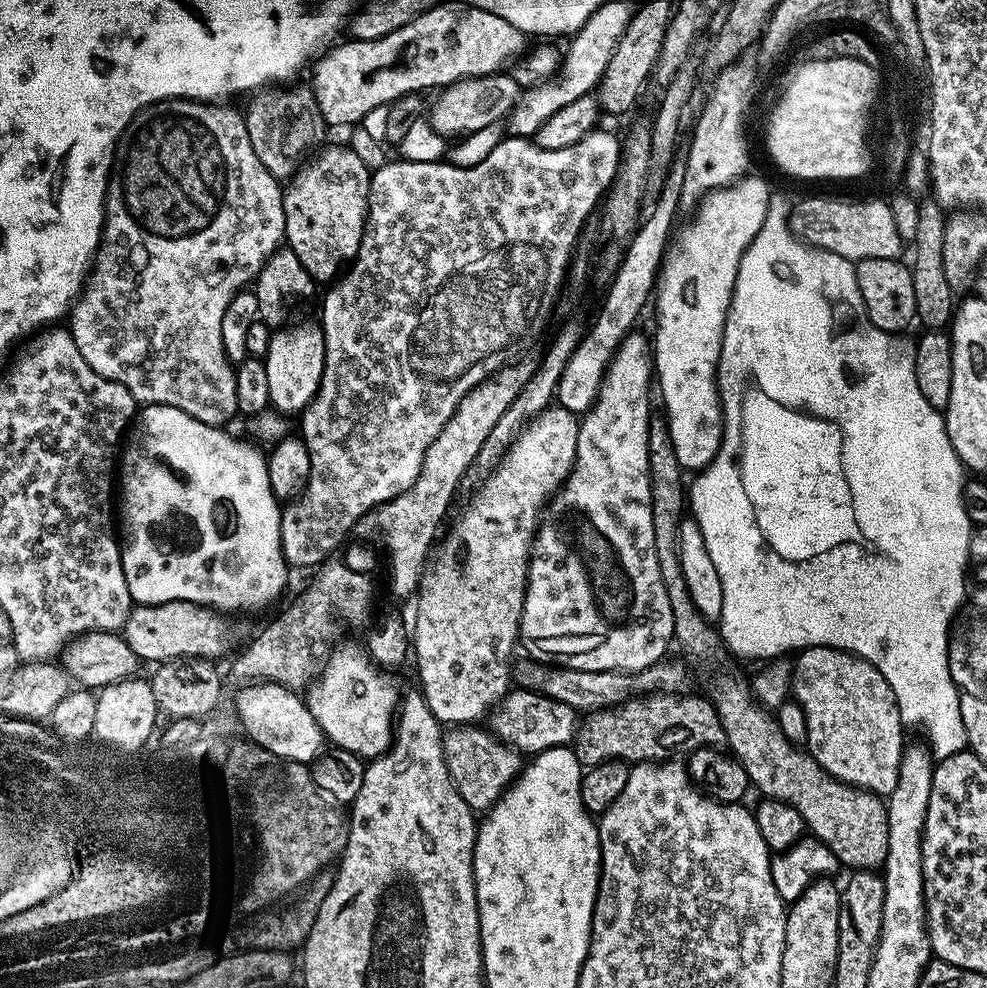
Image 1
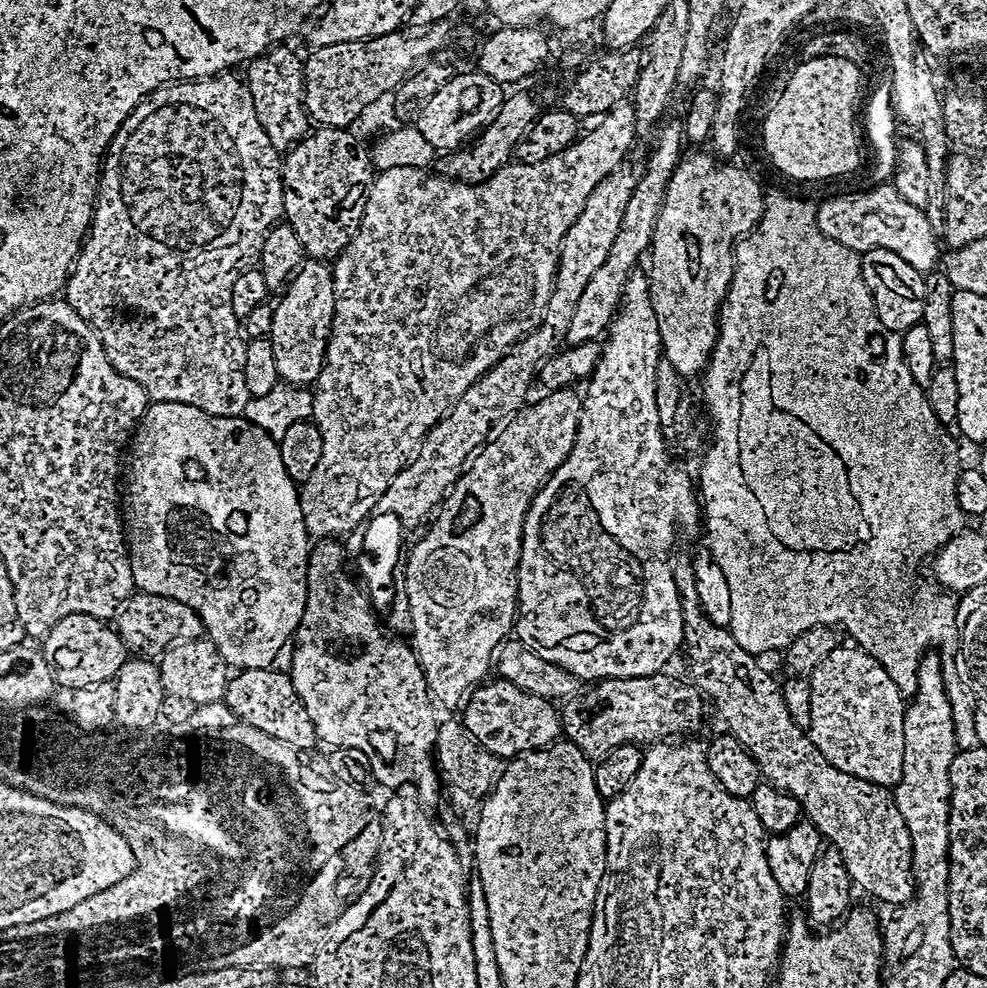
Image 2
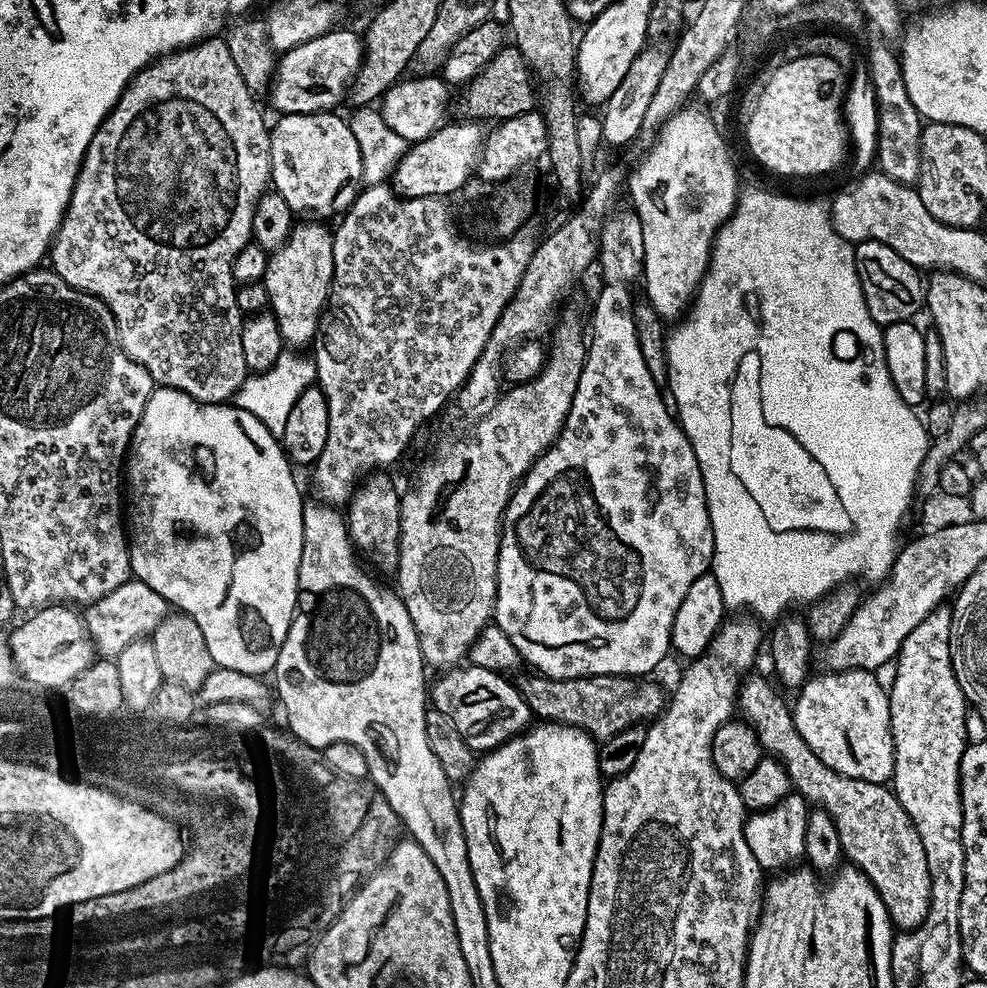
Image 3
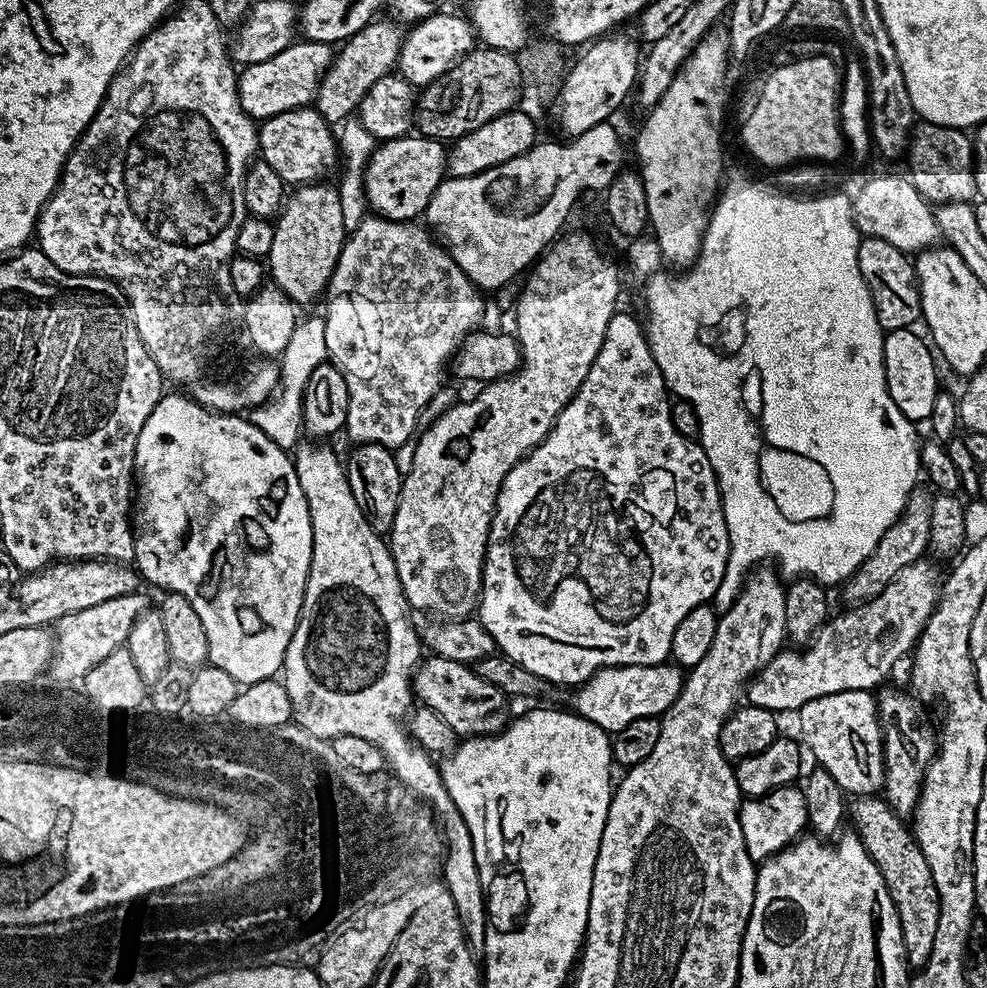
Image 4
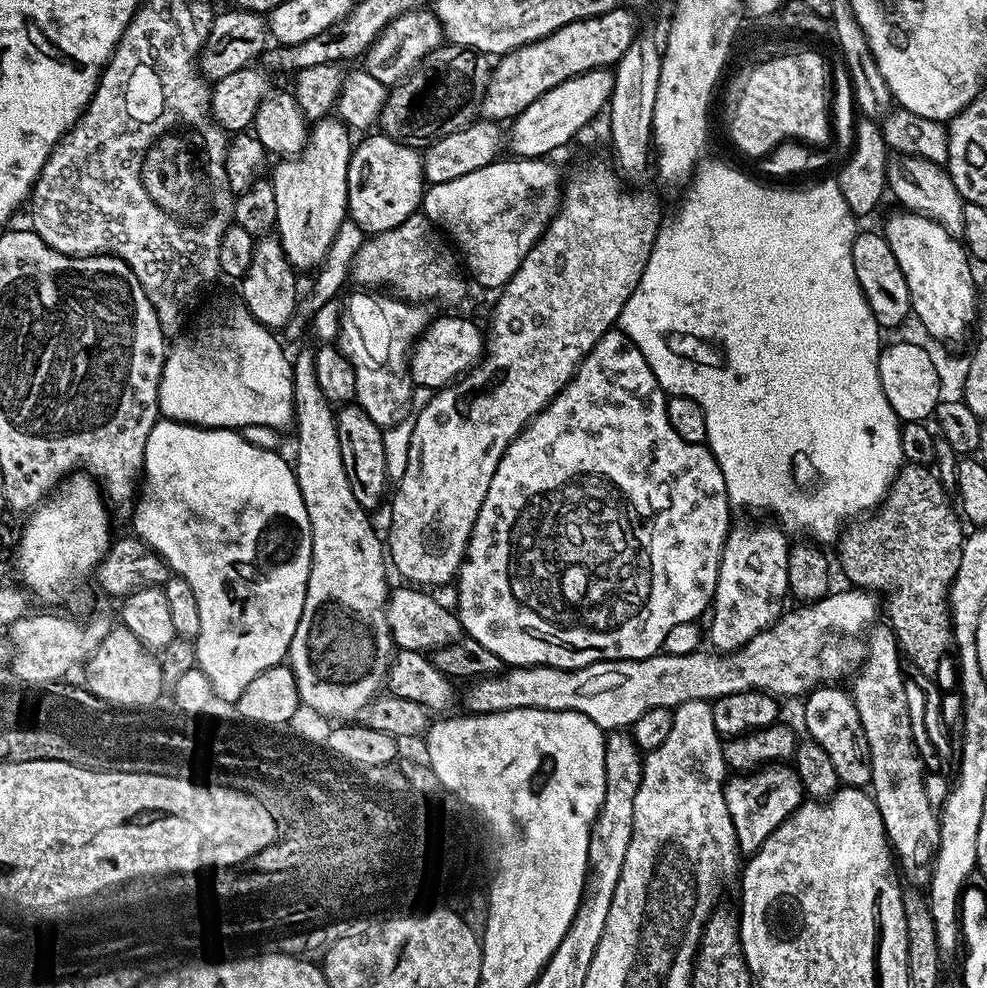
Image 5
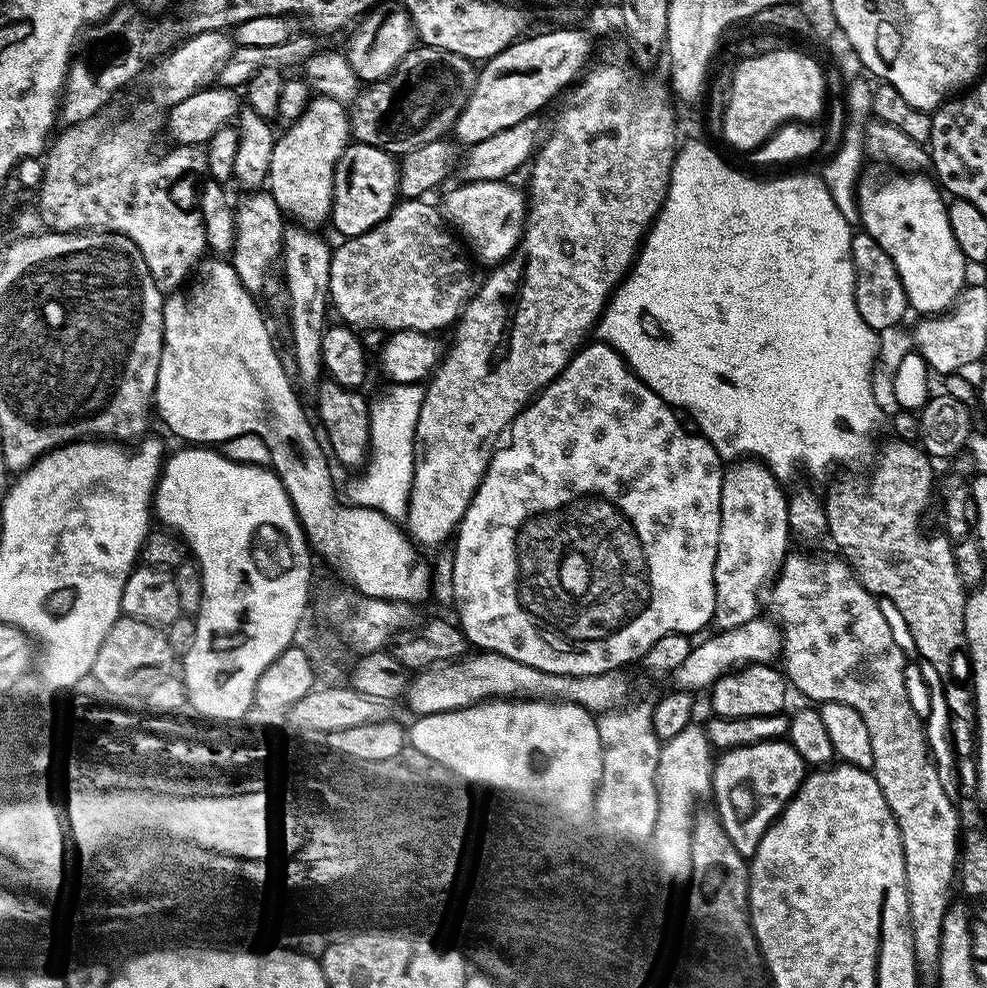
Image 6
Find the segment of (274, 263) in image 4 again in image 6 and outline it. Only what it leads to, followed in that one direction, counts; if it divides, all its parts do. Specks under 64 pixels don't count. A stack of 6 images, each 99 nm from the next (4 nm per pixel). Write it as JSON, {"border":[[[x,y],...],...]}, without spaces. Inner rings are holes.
{"border":[[[313,95],[306,110],[293,124],[279,133],[274,150],[270,154],[270,170],[266,181],[267,191],[272,193],[285,217],[292,216],[297,225],[320,226],[332,215],[332,191],[336,163],[350,143],[349,113],[345,105],[334,98]]]}

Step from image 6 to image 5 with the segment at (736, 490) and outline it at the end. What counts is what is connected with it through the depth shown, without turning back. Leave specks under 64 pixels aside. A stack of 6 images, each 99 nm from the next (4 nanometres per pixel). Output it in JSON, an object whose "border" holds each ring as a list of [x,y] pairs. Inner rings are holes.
{"border":[[[740,524],[729,531],[728,540],[724,543],[724,553],[720,559],[716,594],[712,597],[710,605],[712,625],[706,628],[707,639],[708,636],[712,639],[711,647],[717,653],[739,651],[759,632],[771,627],[785,611],[784,599],[787,601],[790,596],[788,591],[790,540],[783,527],[772,524]]]}

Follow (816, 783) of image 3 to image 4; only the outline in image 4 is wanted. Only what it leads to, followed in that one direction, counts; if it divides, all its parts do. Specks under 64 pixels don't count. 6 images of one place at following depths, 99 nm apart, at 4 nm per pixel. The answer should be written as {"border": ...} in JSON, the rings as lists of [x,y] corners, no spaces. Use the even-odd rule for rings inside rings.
{"border":[[[874,794],[855,797],[849,803],[848,816],[871,860],[878,866],[891,901],[894,902],[899,928],[902,930],[905,961],[911,969],[918,970],[924,966],[933,949],[940,913],[940,900],[928,862],[909,825],[907,828],[907,823],[881,797]]]}

